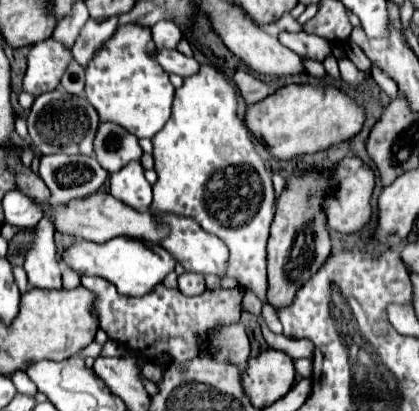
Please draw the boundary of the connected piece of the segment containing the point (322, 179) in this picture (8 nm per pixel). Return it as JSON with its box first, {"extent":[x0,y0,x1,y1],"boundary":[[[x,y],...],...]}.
{"extent":[267,172,331,310],"boundary":[[[307,172],[299,178],[291,178],[277,202],[277,212],[267,242],[267,304],[275,310],[285,308],[295,300],[297,290],[325,264],[331,252],[327,220],[321,208],[329,182],[331,178],[327,172]]]}

